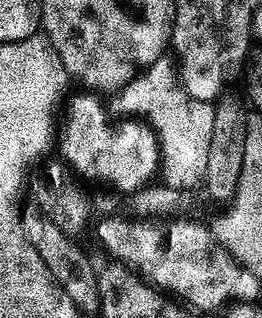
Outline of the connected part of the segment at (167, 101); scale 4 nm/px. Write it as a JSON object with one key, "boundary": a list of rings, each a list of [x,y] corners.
{"boundary":[[[156,61],[141,71],[137,78],[130,81],[129,86],[122,87],[109,99],[111,102],[108,102],[108,106],[111,111],[119,110],[122,113],[119,115],[144,121],[149,126],[155,137],[158,172],[160,176],[162,174],[161,181],[172,189],[191,192],[190,190],[196,187],[199,189],[205,183],[205,169],[208,168],[209,145],[215,116],[214,105],[211,102],[191,99],[190,94],[179,83],[177,71],[173,67],[162,68],[162,65],[161,61]]]}

